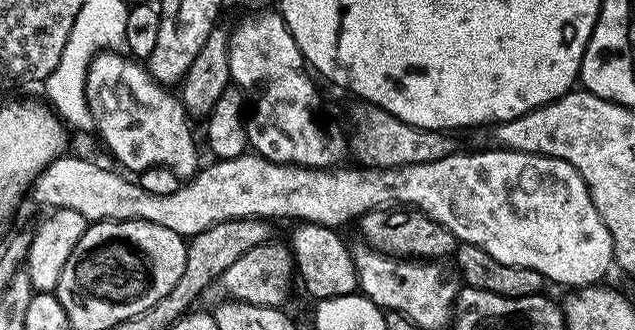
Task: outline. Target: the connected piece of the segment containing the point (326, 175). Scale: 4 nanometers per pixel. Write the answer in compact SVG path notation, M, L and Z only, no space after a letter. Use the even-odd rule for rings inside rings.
M462 150L455 151L452 156L445 156L436 162L420 162L412 166L400 166L399 168L368 168L365 166L353 166L354 168L346 168L347 166L336 166L334 168L299 168L297 164L277 164L271 160L266 160L257 154L243 154L236 158L228 158L227 160L215 159L214 164L203 167L201 170L194 173L193 177L183 183L172 194L148 194L148 190L144 190L144 186L140 186L137 179L131 178L129 175L123 174L121 171L109 172L106 168L101 168L98 164L93 164L90 160L85 160L82 156L70 156L71 154L63 154L51 161L49 165L43 170L37 178L35 178L32 185L32 196L34 192L34 200L38 204L43 204L43 209L53 210L55 208L67 208L68 210L76 210L76 214L84 214L84 218L88 222L97 222L100 220L139 220L140 222L156 222L156 226L165 226L168 230L176 230L176 234L180 234L183 238L189 238L200 234L204 230L208 230L214 224L219 224L225 220L248 220L251 218L271 218L270 216L279 216L280 219L286 220L291 216L294 222L305 222L308 224L323 224L326 228L335 230L341 229L341 224L346 224L350 219L360 218L365 212L371 212L377 208L389 208L391 206L405 206L411 210L422 212L428 218L432 218L436 222L440 222L440 226L444 226L454 236L455 241L471 244L472 246L480 246L480 250L488 250L488 254L492 254L492 258L496 258L496 262L504 262L504 266L524 266L528 270L536 270L543 278L551 285L553 284L567 284L567 289L577 290L579 288L588 288L592 284L605 281L607 278L606 271L609 268L615 267L614 263L614 243L612 242L612 234L608 230L608 226L604 226L604 218L600 218L600 214L596 210L596 206L590 197L588 186L584 182L584 178L580 178L578 173L571 164L564 162L560 158L552 158L551 156L541 156L540 154L528 154L527 152L508 152L505 150L493 150L494 152L462 152Z

